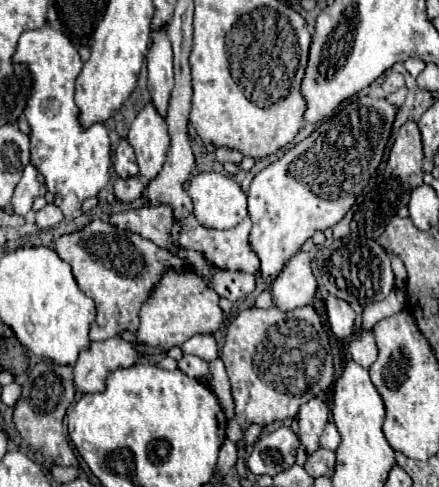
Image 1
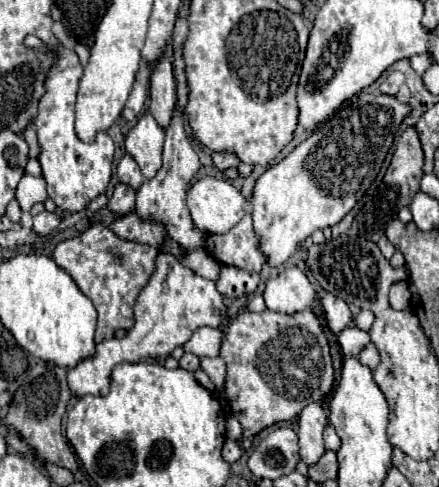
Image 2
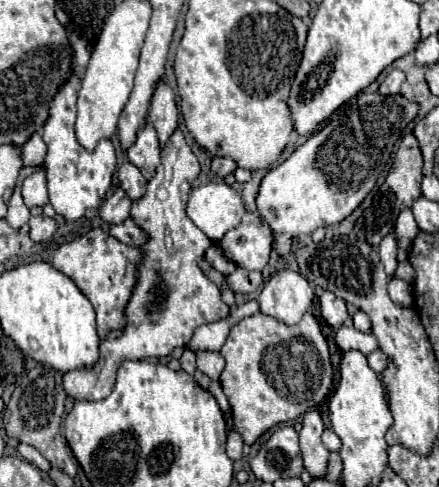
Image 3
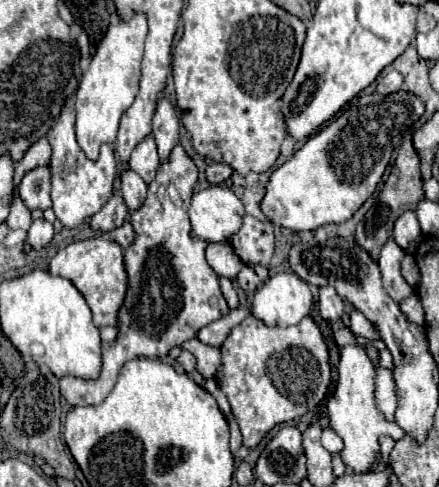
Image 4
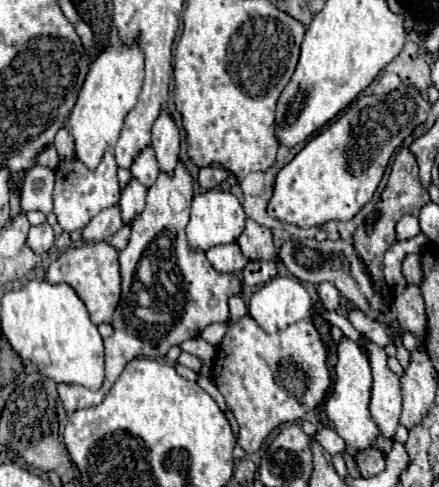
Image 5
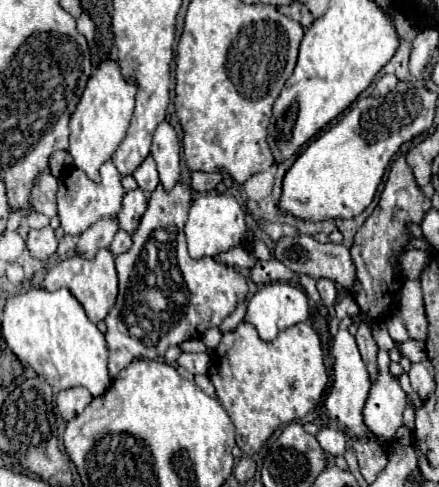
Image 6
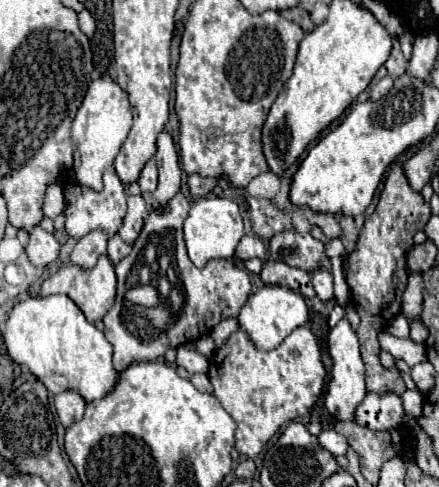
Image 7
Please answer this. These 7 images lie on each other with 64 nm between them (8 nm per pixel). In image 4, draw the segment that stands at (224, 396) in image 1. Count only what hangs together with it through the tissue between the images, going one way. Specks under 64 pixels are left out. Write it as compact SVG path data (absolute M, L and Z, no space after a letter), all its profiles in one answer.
M192 338L192 340L186 340L182 344L182 350L188 350L196 356L198 360L198 366L196 370L204 376L204 378L212 378L216 374L216 368L220 368L220 350L214 348L214 346L208 346L208 344L202 344L198 338Z

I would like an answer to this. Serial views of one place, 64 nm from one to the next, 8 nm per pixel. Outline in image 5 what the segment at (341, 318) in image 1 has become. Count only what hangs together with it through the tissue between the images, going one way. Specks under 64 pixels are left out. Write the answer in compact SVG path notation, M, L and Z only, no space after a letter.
M322 282L318 286L318 296L320 296L320 300L322 300L322 304L324 304L326 310L338 310L340 308L340 294L338 294L338 290L336 290L334 284Z

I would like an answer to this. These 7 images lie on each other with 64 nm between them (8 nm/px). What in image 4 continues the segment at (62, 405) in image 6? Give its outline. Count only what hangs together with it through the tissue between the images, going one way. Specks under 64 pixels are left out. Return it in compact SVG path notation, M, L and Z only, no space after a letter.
M178 144L172 150L172 156L168 162L162 162L158 168L158 174L152 184L148 184L148 198L136 212L130 214L130 224L134 228L134 242L124 250L124 266L128 274L128 290L126 298L118 312L118 336L112 342L102 342L102 374L96 382L88 380L76 380L76 378L62 378L60 380L60 392L62 398L70 406L96 406L100 404L114 388L120 368L134 358L146 356L146 358L166 358L170 348L182 346L186 340L196 338L198 330L214 320L220 320L230 312L222 292L220 292L220 278L218 274L208 266L204 258L206 244L202 240L196 240L190 236L190 220L188 220L188 204L192 198L194 184L198 180L198 170L194 162L186 156L182 144Z

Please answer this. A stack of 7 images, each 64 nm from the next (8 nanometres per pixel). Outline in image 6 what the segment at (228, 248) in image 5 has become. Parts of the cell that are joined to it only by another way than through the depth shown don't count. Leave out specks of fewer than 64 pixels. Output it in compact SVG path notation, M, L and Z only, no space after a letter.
M238 246L238 248L230 250L230 252L224 252L224 254L220 254L220 256L216 256L216 260L220 260L222 264L238 266L238 268L242 268L242 270L250 270L250 268L258 262L258 258L254 258L254 256L252 256L250 252L246 252L242 246Z

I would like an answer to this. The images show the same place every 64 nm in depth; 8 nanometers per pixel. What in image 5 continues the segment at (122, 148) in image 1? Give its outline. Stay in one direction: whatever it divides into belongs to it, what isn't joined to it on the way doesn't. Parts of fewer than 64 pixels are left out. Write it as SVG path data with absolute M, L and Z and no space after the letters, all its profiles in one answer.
M132 178L132 182L122 190L120 198L120 216L124 224L132 224L132 220L144 210L144 200L146 200L146 188Z

